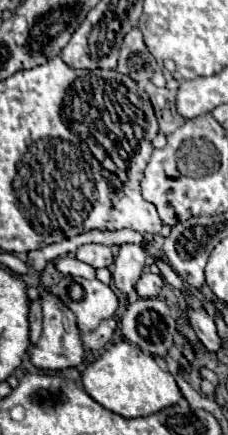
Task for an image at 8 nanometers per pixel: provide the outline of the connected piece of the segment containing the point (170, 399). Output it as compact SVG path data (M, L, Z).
M121 341L111 345L97 361L89 363L81 373L85 391L105 409L121 417L147 417L181 399L181 391L169 371L163 371L151 355L145 355L135 343Z

